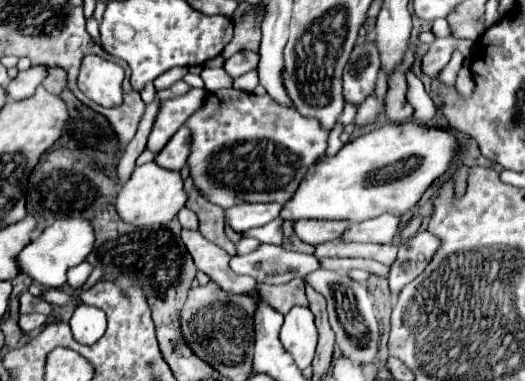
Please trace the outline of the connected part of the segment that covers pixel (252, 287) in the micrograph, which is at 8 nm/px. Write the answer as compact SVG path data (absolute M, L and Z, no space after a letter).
M182 229L182 241L192 255L198 271L206 273L220 289L228 295L256 295L258 281L252 277L240 277L230 267L230 255L222 251L218 245L210 243L200 235L200 231L186 231Z

